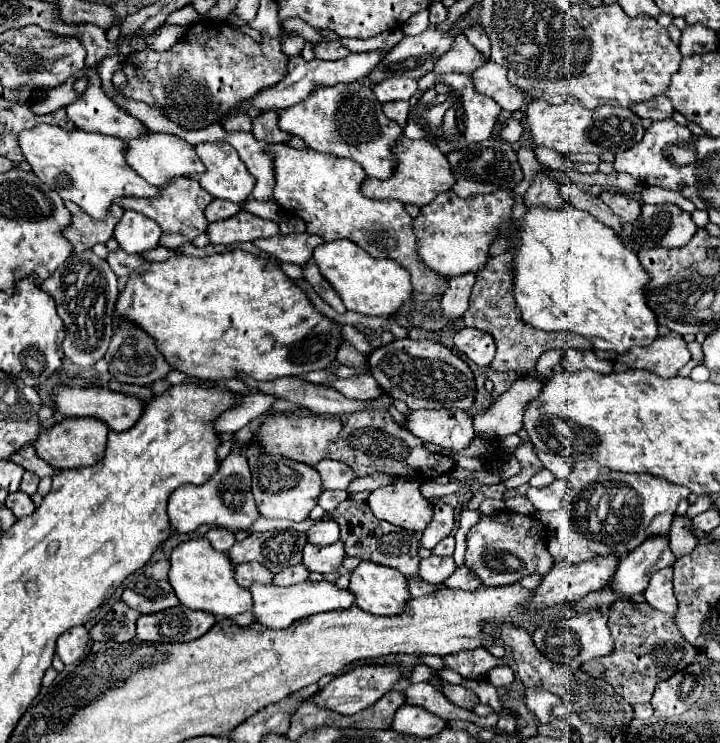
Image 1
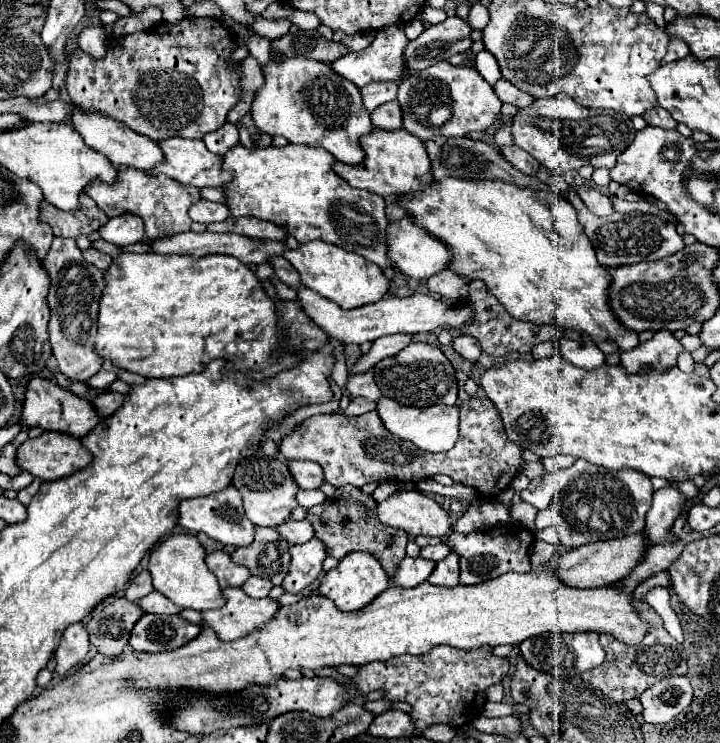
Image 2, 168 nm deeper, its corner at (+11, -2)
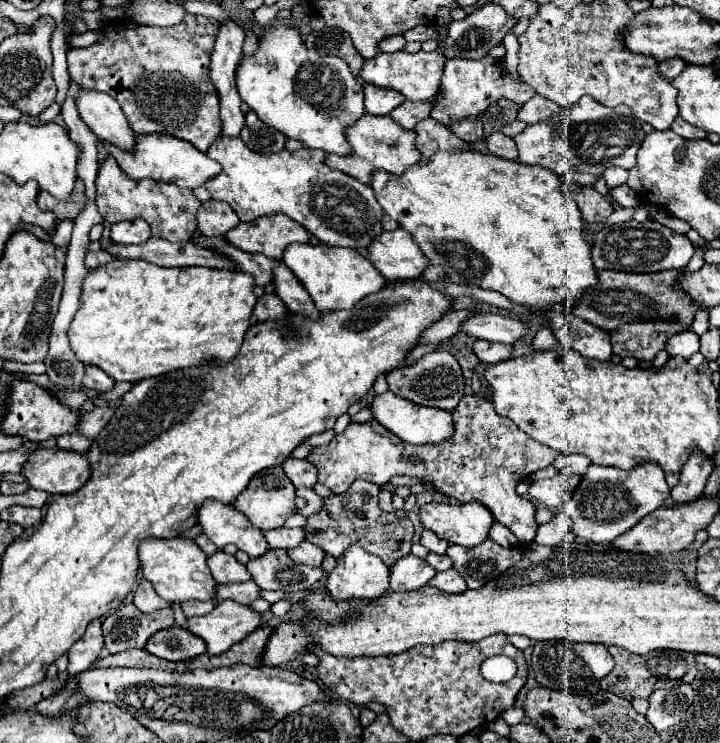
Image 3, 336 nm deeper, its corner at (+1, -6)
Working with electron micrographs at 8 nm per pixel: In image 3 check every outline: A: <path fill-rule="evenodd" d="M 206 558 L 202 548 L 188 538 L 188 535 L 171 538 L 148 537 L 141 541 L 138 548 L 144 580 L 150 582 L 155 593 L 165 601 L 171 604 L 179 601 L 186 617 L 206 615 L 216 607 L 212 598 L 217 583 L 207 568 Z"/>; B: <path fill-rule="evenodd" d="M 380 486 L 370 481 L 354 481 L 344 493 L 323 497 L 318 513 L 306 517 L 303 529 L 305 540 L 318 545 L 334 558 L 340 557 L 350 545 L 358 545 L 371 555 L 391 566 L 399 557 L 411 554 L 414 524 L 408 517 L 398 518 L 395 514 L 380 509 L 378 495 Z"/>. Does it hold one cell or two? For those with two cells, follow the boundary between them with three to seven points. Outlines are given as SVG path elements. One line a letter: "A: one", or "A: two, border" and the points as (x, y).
A: two, border (211, 599), (190, 599), (185, 600), (181, 604)
B: one

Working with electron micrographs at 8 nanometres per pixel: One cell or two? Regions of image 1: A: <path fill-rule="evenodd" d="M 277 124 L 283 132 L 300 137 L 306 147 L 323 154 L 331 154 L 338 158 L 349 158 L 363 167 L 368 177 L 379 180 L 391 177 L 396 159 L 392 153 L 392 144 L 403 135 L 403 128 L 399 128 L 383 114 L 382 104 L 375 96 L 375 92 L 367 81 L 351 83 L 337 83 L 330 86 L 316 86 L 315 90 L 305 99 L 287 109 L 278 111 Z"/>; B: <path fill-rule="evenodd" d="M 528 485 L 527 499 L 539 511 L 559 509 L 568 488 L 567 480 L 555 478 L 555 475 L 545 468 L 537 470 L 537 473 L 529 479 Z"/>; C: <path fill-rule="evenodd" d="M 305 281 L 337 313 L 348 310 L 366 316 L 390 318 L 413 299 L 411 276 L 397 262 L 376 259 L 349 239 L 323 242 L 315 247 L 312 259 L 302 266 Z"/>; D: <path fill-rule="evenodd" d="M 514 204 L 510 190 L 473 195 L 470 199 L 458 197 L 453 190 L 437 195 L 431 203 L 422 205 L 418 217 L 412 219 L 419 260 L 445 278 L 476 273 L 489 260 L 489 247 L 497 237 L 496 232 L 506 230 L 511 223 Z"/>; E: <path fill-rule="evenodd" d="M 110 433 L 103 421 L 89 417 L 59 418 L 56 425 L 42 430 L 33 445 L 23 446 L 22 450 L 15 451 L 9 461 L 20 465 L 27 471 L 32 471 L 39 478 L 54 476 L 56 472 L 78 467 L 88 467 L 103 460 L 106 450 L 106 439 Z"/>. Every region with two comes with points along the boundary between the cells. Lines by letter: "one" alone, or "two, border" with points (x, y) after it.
A: one
B: two, border (556, 478), (542, 487), (529, 486)
C: two, border (312, 259), (328, 284), (347, 310)
D: one
E: two, border (33, 445), (35, 452), (56, 471)

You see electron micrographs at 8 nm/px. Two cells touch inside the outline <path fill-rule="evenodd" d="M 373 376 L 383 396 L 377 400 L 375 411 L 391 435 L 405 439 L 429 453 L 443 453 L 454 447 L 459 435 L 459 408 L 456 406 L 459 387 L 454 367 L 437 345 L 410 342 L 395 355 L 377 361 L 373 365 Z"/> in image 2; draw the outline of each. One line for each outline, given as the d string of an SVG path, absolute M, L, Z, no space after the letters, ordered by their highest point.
M410 342L395 355L377 361L373 365L373 376L382 396L401 405L418 408L438 404L453 406L458 399L459 387L454 367L442 350L429 342Z
M383 396L377 400L375 411L384 423L384 428L388 429L391 435L395 435L399 439L405 439L429 453L450 451L459 435L459 408L456 404L453 406L438 404L418 408L401 405L397 401Z

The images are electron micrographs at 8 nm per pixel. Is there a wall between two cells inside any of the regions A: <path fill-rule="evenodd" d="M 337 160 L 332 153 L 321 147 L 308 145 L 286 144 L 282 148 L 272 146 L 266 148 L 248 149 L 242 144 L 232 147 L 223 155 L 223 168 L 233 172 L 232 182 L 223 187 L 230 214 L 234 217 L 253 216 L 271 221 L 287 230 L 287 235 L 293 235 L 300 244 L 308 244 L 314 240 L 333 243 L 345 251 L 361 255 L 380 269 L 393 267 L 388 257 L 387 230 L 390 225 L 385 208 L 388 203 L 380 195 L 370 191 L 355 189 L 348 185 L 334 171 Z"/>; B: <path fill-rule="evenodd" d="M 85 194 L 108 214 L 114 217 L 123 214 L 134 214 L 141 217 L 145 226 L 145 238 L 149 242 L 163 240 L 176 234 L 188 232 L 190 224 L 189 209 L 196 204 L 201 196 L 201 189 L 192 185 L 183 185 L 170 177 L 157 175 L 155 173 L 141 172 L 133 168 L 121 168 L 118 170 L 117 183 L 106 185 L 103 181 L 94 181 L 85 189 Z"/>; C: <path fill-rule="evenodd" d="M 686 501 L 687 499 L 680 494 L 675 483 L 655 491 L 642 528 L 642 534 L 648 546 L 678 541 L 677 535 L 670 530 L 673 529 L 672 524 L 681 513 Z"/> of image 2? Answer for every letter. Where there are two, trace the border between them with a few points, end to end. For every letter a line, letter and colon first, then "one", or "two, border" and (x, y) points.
A: one
B: one
C: one

